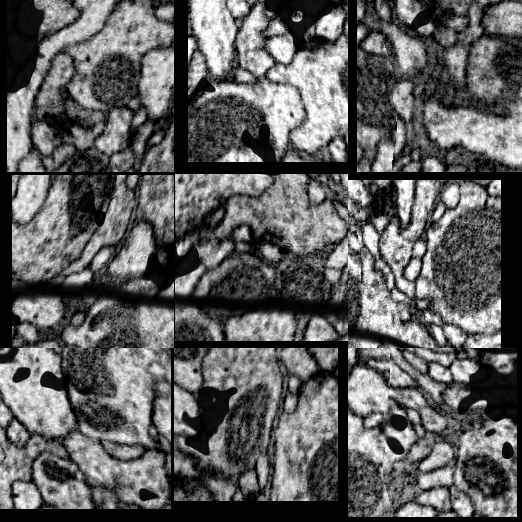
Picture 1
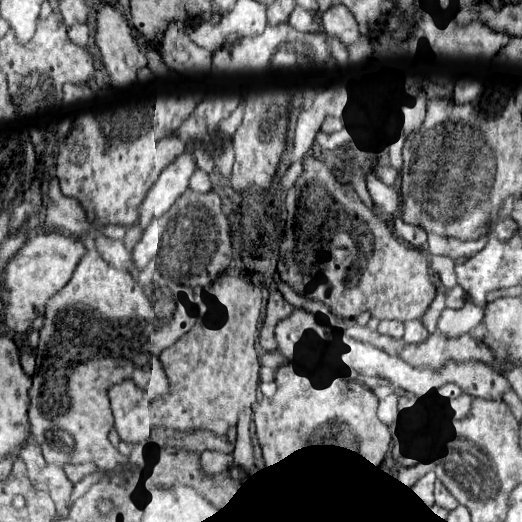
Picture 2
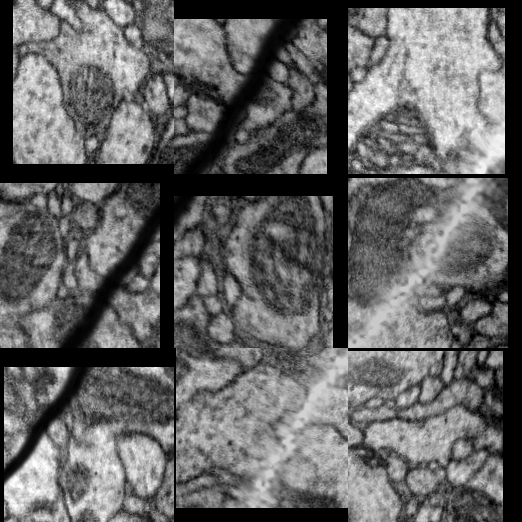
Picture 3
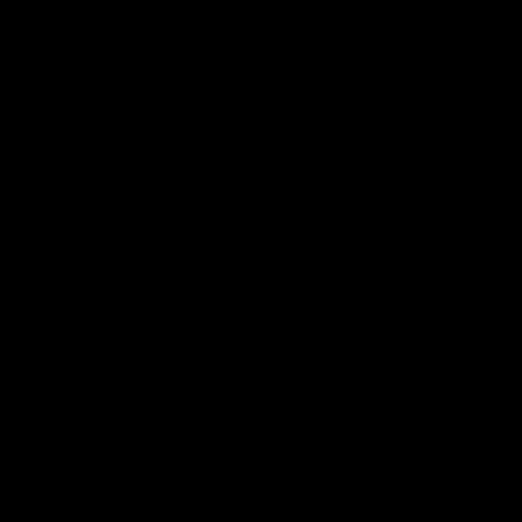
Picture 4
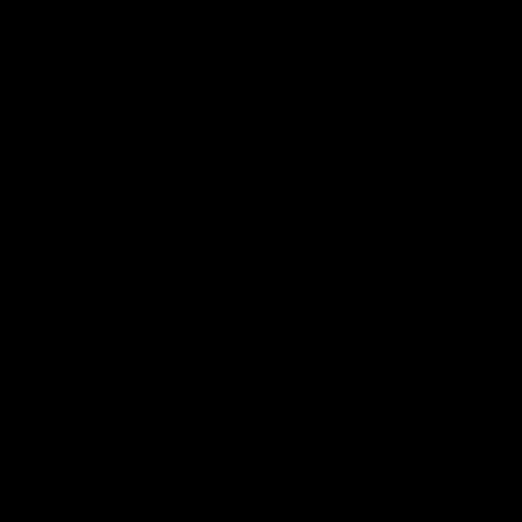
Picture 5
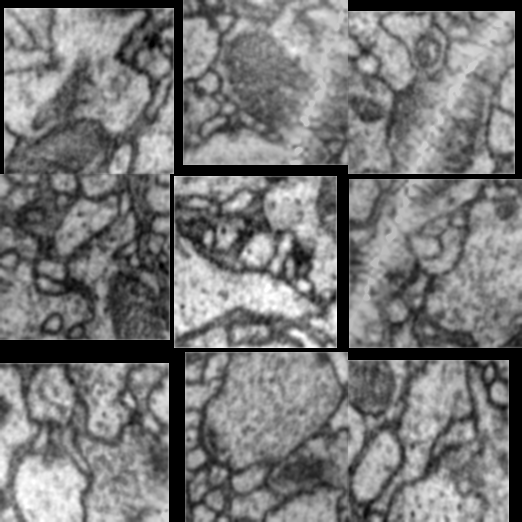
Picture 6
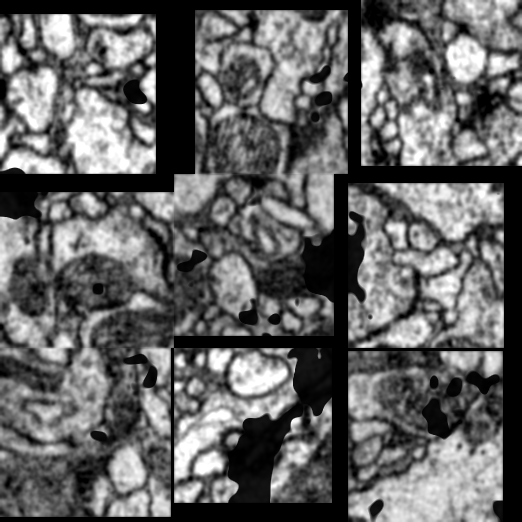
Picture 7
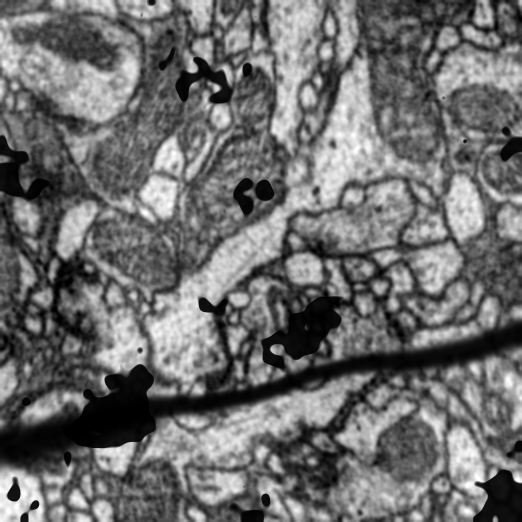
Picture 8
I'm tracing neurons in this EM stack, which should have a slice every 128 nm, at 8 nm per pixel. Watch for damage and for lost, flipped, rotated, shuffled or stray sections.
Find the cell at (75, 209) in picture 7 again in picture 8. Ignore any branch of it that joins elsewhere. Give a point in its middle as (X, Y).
(489, 39)

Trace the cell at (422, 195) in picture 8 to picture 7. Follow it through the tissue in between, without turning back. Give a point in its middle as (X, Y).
(28, 40)

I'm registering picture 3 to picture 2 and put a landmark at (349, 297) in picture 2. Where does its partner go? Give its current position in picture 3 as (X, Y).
(372, 380)

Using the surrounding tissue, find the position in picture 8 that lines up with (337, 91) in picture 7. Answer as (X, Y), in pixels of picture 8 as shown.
(329, 103)

